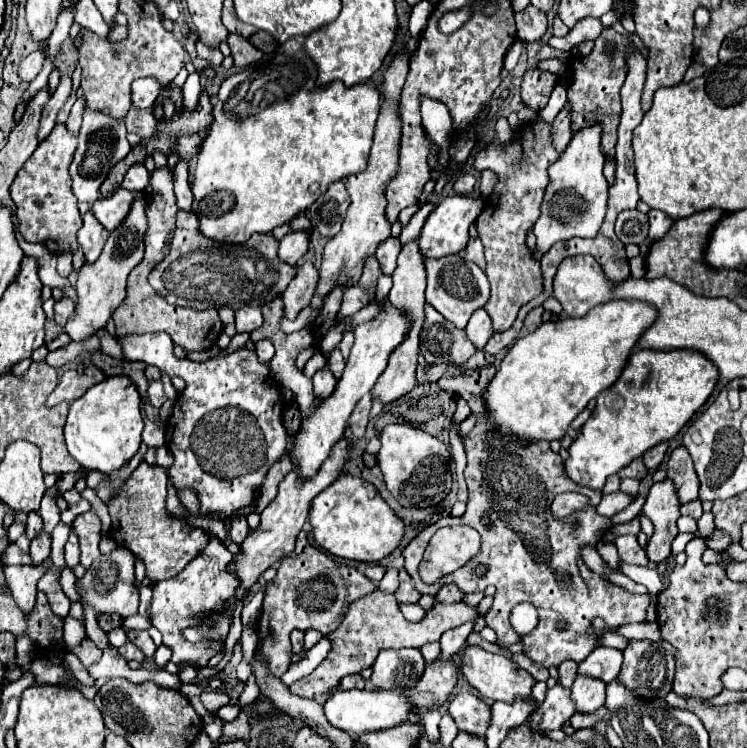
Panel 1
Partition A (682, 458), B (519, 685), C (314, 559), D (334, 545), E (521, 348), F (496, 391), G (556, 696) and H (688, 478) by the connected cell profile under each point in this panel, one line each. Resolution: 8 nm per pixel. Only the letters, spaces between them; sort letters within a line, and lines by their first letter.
A H
B
C
D
E F
G

